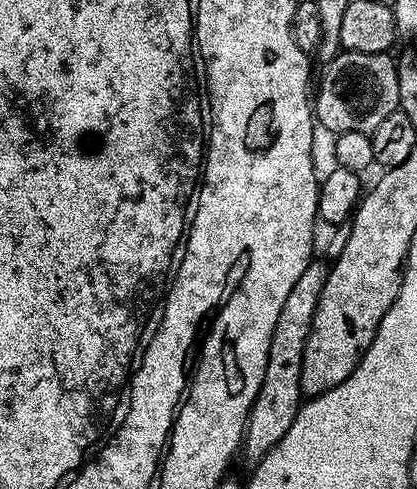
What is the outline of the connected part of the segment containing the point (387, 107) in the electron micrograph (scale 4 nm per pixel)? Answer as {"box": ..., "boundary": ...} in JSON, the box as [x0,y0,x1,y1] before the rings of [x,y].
{"box":[312,51,400,134],"boundary":[[[339,51],[333,60],[325,65],[322,81],[317,81],[316,95],[312,100],[312,111],[317,123],[322,124],[330,134],[340,132],[365,132],[376,130],[388,114],[399,111],[400,82],[398,66],[393,55],[377,52],[360,54],[359,52]]]}

